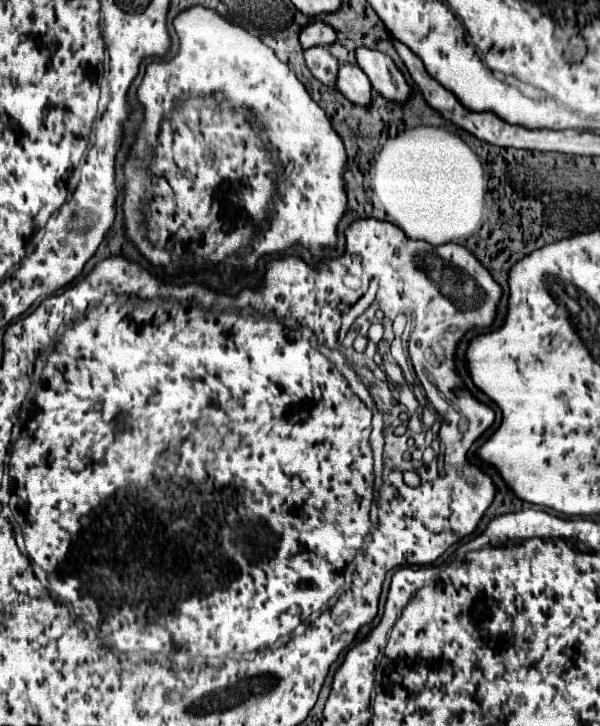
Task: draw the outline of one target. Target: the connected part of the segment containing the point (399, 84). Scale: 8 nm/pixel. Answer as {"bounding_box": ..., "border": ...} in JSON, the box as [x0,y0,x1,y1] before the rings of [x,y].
{"bounding_box":[355,45,409,99],"border":[[[365,45],[357,47],[355,51],[357,65],[365,71],[365,75],[371,81],[371,87],[383,95],[385,99],[407,99],[409,97],[409,85],[403,77],[403,73],[395,67],[393,59],[387,59],[381,51],[371,51]]]}

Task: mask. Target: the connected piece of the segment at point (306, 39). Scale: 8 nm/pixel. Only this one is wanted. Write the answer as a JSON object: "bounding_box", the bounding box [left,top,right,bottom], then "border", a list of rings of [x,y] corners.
{"bounding_box":[299,21,335,49],"border":[[[311,21],[307,23],[301,33],[299,33],[299,39],[301,39],[301,45],[303,49],[307,47],[313,47],[313,45],[329,45],[335,41],[335,29],[323,21]]]}

